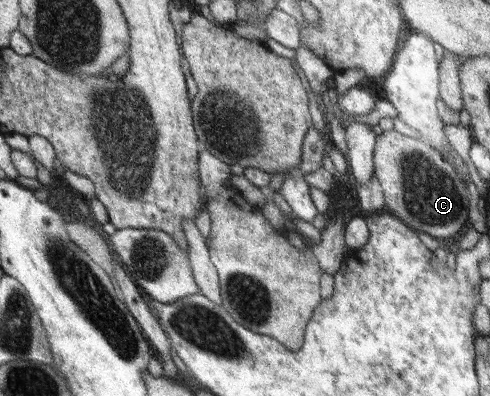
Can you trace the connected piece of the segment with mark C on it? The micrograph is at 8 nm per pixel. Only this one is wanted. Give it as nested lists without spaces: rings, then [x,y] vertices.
[[[394,130],[376,136],[373,151],[373,173],[382,189],[385,211],[415,231],[432,238],[452,238],[466,225],[468,193],[458,181],[454,169],[426,141],[411,138]]]

